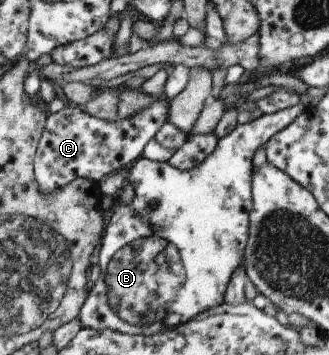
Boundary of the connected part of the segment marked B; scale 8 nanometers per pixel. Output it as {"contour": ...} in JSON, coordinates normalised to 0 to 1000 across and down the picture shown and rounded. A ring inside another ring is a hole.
{"contour":[[[906,290],[720,349],[696,377],[660,394],[650,423],[584,479],[550,482],[508,454],[459,454],[432,439],[392,465],[377,513],[407,535],[401,563],[395,575],[353,572],[319,608],[283,775],[286,800],[264,823],[234,890],[243,924],[462,946],[517,918],[565,913],[611,879],[675,856],[693,794],[705,789],[705,766],[739,749],[736,710],[754,676],[754,603],[766,592],[760,507],[772,428],[790,411],[805,411],[805,400],[869,361],[921,313]],[[529,806],[541,806],[535,839],[498,868],[498,851],[517,839],[517,828],[486,828],[480,817],[511,823]]]}

